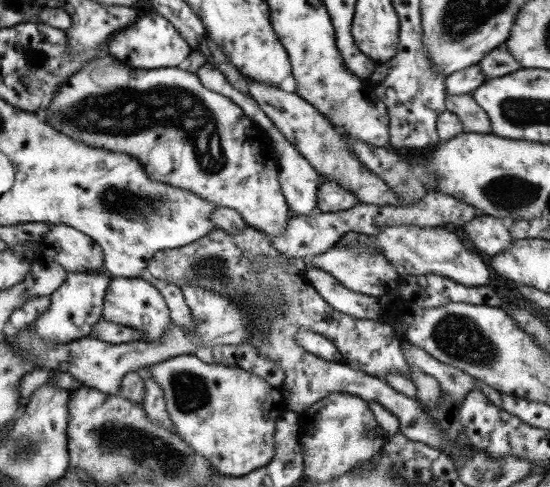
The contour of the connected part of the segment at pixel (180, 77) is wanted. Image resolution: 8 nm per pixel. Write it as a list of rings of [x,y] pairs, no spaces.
[[[101,53],[99,58],[95,57],[87,61],[81,67],[81,70],[66,78],[65,82],[56,88],[48,105],[44,109],[39,109],[33,113],[57,132],[73,140],[77,140],[77,142],[83,143],[85,146],[111,152],[122,152],[123,154],[132,156],[142,164],[145,174],[151,180],[156,180],[157,182],[162,182],[163,184],[168,184],[181,190],[188,190],[195,196],[212,202],[217,207],[225,207],[237,211],[246,224],[255,230],[261,231],[264,234],[274,234],[275,236],[279,236],[285,230],[286,222],[290,215],[287,203],[284,201],[284,196],[278,185],[278,165],[275,161],[276,156],[272,150],[272,146],[267,143],[267,138],[263,131],[248,116],[245,116],[240,106],[237,106],[229,97],[204,88],[199,83],[199,79],[197,79],[195,73],[183,72],[178,67],[135,71],[134,68],[126,64],[121,64],[121,61],[118,61],[111,55]]]

